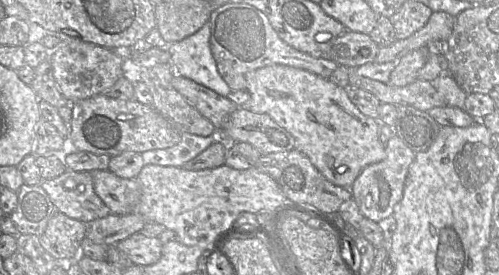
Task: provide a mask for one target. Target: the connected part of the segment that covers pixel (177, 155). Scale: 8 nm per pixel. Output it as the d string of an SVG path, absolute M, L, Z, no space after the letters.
M182 133L181 141L177 145L164 149L149 150L141 153L141 155L145 165L183 167L185 163L194 159L218 140L218 133L206 137Z

